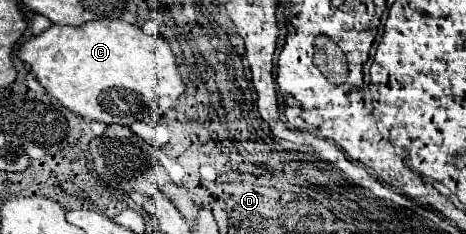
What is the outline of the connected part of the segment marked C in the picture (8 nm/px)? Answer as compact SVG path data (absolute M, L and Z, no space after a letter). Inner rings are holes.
M122 19L90 21L88 25L82 25L82 27L52 25L42 35L26 41L26 45L22 45L18 55L32 67L42 87L52 97L56 97L64 107L82 115L84 119L102 121L108 125L116 123L116 125L128 127L134 121L146 119L146 115L150 115L152 119L158 119L186 91L186 85L182 81L182 75L170 45L160 35L148 37L138 25L126 23Z

